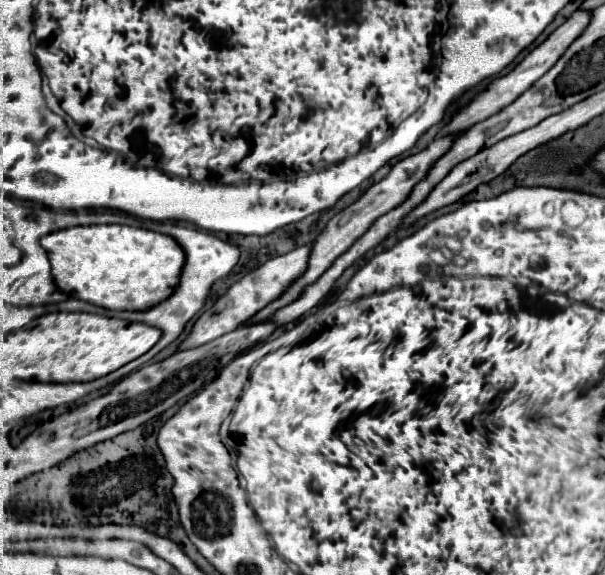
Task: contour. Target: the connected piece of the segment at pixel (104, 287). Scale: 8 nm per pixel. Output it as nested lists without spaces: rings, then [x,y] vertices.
[[[119,224],[77,226],[51,232],[45,238],[41,238],[41,246],[49,254],[53,266],[53,280],[59,286],[59,290],[63,290],[71,298],[79,298],[109,310],[147,310],[157,306],[175,292],[185,266],[185,252],[175,238],[145,228]]]

